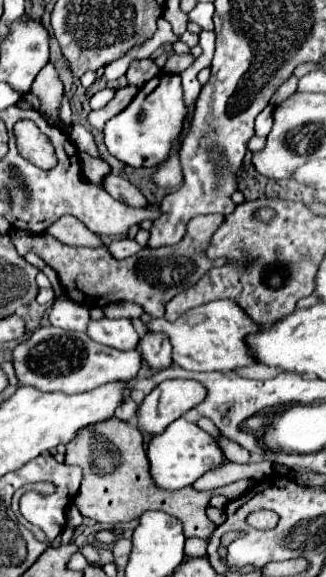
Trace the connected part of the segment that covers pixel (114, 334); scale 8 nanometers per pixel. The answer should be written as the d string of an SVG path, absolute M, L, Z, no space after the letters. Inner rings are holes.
M102 318L98 322L90 320L88 336L104 346L112 346L118 350L134 350L140 340L128 318L120 318L120 320Z

